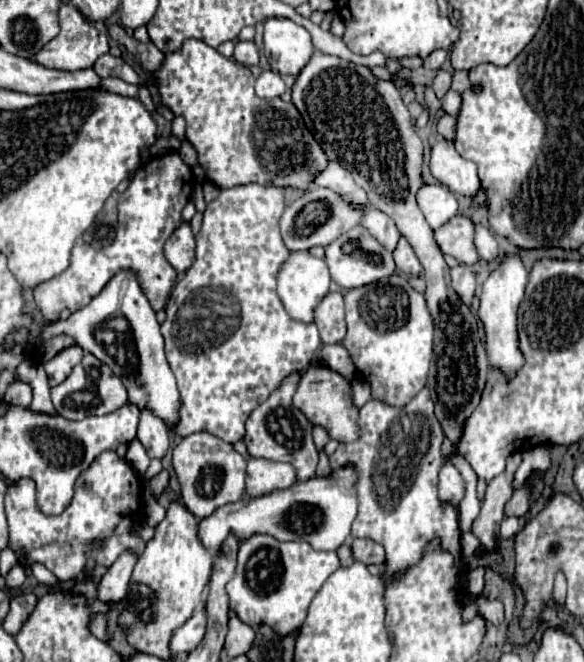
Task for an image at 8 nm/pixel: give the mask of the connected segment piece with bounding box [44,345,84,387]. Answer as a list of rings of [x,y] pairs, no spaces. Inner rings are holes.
[[[74,345],[74,347],[64,349],[62,353],[58,353],[52,361],[48,361],[48,363],[44,365],[44,369],[46,369],[46,373],[48,373],[50,387],[56,387],[58,383],[62,383],[62,381],[70,375],[70,371],[82,361],[82,357],[84,357],[82,349],[80,349],[78,345]]]

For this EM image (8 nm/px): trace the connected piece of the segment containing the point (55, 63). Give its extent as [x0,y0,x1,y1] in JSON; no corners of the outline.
[30,5,108,71]

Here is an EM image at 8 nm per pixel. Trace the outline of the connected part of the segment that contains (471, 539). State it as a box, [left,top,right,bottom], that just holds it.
[462,533,480,557]

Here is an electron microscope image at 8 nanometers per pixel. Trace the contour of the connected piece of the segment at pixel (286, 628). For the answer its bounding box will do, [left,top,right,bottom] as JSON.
[226,535,338,635]

